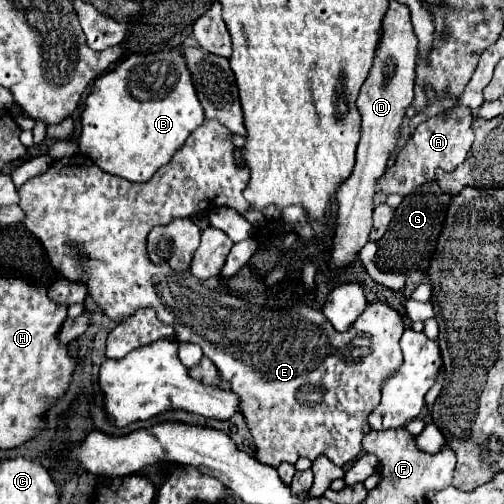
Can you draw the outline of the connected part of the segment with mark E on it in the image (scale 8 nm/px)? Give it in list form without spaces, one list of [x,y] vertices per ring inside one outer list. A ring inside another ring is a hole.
[[[205,120],[187,138],[187,144],[175,152],[171,164],[159,168],[145,184],[119,180],[117,176],[105,174],[87,160],[87,156],[73,154],[55,160],[47,172],[25,182],[19,188],[19,206],[25,212],[27,230],[41,240],[53,268],[67,280],[85,282],[89,296],[111,320],[125,320],[135,310],[149,306],[163,324],[175,328],[179,342],[195,342],[203,348],[203,354],[217,366],[221,378],[231,382],[231,390],[239,394],[241,410],[253,432],[257,460],[261,460],[261,464],[279,468],[281,462],[295,464],[299,458],[315,460],[317,456],[327,456],[333,464],[345,466],[361,452],[367,416],[379,404],[381,382],[403,362],[399,338],[405,328],[401,316],[387,304],[375,302],[365,308],[351,330],[341,334],[321,310],[311,306],[267,310],[265,306],[233,298],[233,294],[209,290],[197,278],[185,272],[171,272],[171,268],[151,264],[147,258],[145,238],[157,224],[187,218],[197,210],[211,208],[215,200],[217,206],[229,206],[241,214],[253,210],[243,196],[247,176],[247,168],[237,164],[231,132],[223,128],[219,120]]]

